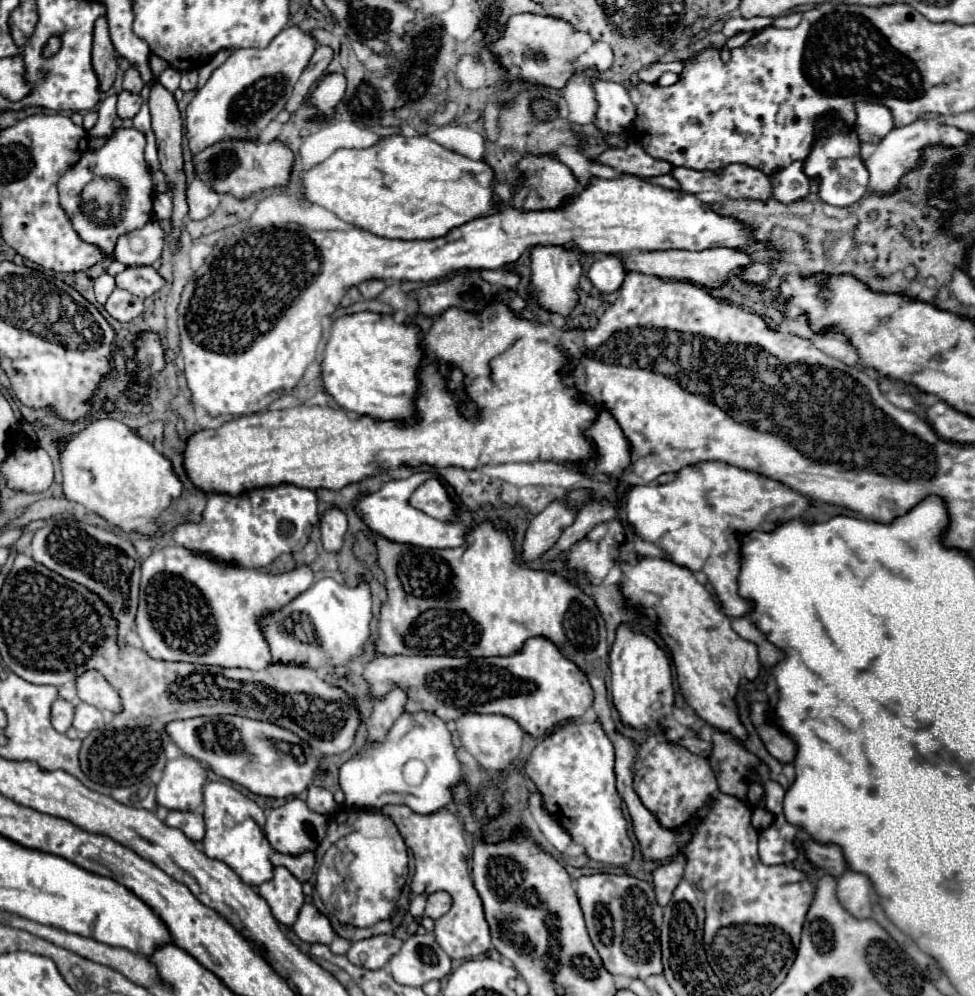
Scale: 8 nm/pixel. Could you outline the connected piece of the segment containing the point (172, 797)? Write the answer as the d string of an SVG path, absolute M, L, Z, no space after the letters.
M191 756L167 760L163 778L157 784L157 804L169 810L197 810L203 802L207 770Z

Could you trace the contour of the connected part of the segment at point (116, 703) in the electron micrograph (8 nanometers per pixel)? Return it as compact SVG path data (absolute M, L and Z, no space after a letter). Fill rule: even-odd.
M97 670L85 672L77 678L77 694L83 702L97 706L99 710L109 710L113 714L121 712L121 696Z

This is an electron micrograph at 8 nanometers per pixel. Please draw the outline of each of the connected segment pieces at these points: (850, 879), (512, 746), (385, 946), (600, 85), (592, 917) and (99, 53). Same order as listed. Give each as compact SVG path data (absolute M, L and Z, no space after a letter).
M845 870L845 874L837 878L837 898L855 918L871 916L871 892L873 886L865 874Z
M463 714L461 718L455 720L455 726L465 750L471 752L479 760L479 764L487 770L507 768L513 762L513 758L519 754L525 736L525 732L519 728L519 724L513 718L497 714Z
M393 934L371 936L371 938L365 938L365 940L353 942L349 952L347 952L347 958L355 966L361 966L361 968L367 968L367 970L379 970L389 962L389 958L393 954L397 954L401 944L403 944L403 940L393 936Z
M593 80L593 92L597 98L597 114L595 128L607 134L625 134L631 130L631 122L635 118L635 106L623 84L609 80Z
M593 874L581 876L575 888L581 910L585 914L589 938L599 952L607 972L611 972L613 976L619 974L639 980L663 974L659 944L663 910L655 900L651 884L627 874Z
M99 18L95 24L95 38L93 38L93 70L99 80L99 90L107 92L115 82L117 72L117 52L109 38L107 20Z

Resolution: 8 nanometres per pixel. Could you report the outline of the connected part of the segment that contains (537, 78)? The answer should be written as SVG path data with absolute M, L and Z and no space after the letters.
M537 14L511 16L503 36L493 44L493 54L505 66L507 82L529 80L549 88L563 88L579 70L597 68L599 72L605 72L613 64L613 50L609 44L593 42L587 32L573 30L565 20Z

